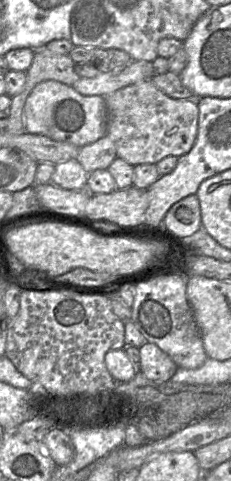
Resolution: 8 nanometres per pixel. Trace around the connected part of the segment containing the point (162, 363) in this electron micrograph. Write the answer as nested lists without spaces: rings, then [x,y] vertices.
[[[147,342],[139,348],[141,371],[148,379],[166,382],[176,373],[178,366],[157,345]]]

